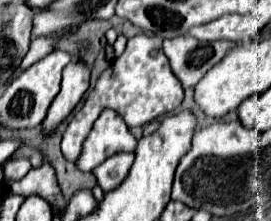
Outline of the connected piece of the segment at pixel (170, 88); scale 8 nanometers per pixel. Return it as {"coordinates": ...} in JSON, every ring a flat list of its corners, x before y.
{"coordinates":[[139,33,127,41,125,51,113,59,111,67,99,77,95,89,85,99,85,105,75,113,67,131,63,133,61,151,69,161,77,161,83,151,83,141,87,139,95,119,105,107,119,111,129,127,143,127,145,123,171,113,183,101,183,87,169,67,169,59,163,53,163,39,159,35]]}

